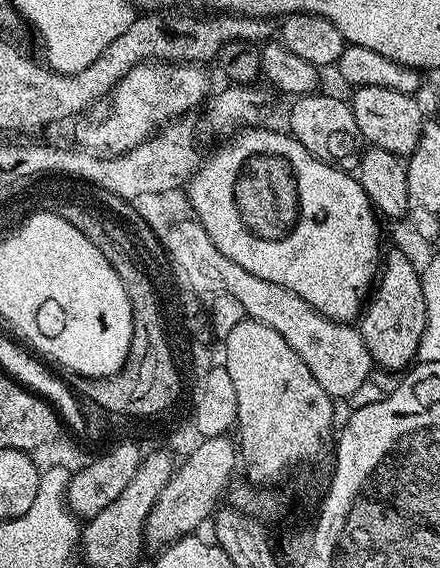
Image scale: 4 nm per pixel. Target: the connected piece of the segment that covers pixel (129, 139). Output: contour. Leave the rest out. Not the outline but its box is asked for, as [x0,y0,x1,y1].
[73,62,210,154]

